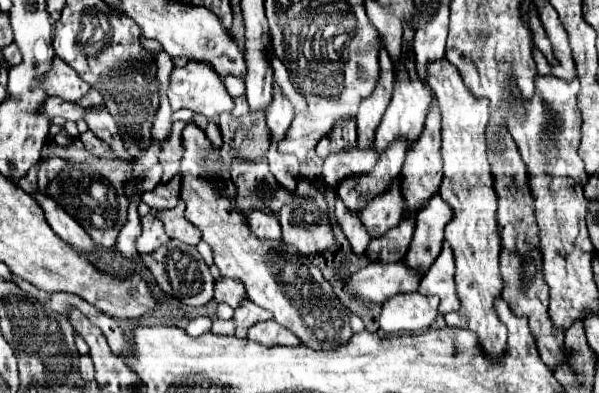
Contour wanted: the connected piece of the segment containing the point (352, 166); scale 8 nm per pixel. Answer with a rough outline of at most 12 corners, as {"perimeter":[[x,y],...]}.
{"perimeter":[[358,148],[324,160],[322,178],[336,186],[346,176],[370,172],[378,152]]}

